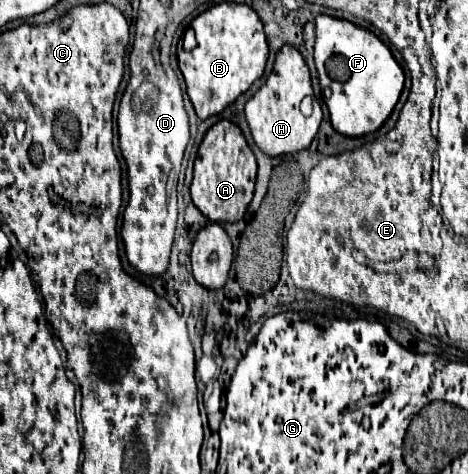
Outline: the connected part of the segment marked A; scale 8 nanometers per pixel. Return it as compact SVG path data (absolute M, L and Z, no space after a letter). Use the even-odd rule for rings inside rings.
M227 119L215 123L205 133L195 159L195 173L191 183L191 199L195 207L209 221L217 221L217 223L241 221L253 199L255 179L257 179L257 161L241 129Z

